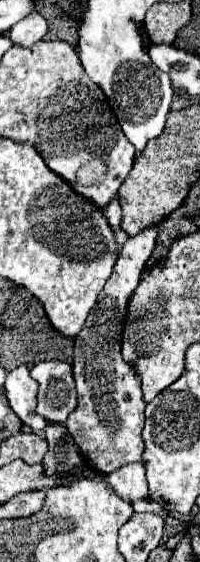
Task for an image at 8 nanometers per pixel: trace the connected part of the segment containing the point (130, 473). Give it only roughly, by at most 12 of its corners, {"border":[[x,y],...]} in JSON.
{"border":[[142,462],[126,464],[106,480],[128,502],[148,498]]}

